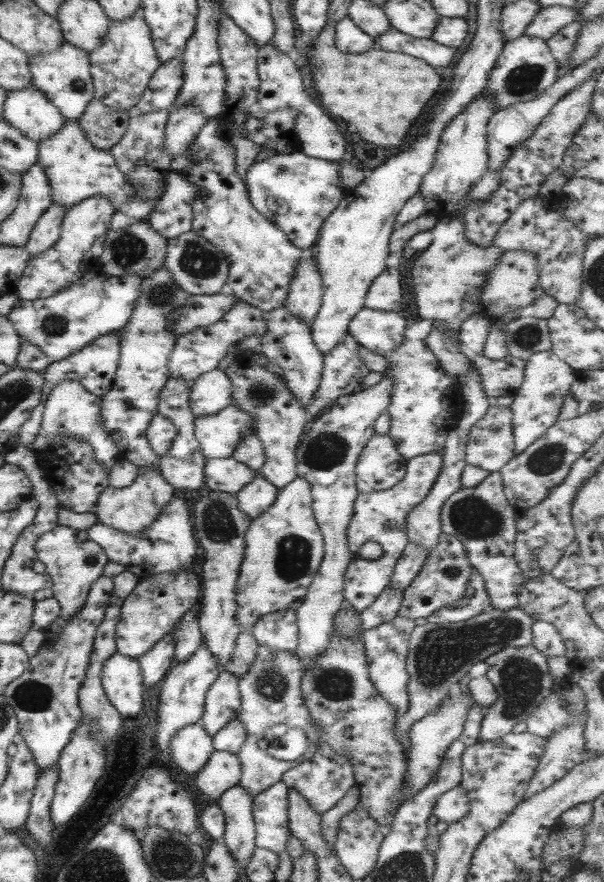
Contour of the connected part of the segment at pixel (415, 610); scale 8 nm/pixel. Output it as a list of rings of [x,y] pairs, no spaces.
[[[441,533],[437,544],[428,552],[421,570],[402,590],[402,599],[397,617],[426,618],[431,612],[445,606],[462,603],[468,594],[467,584],[475,571],[467,562],[467,553],[463,544],[453,535]]]

